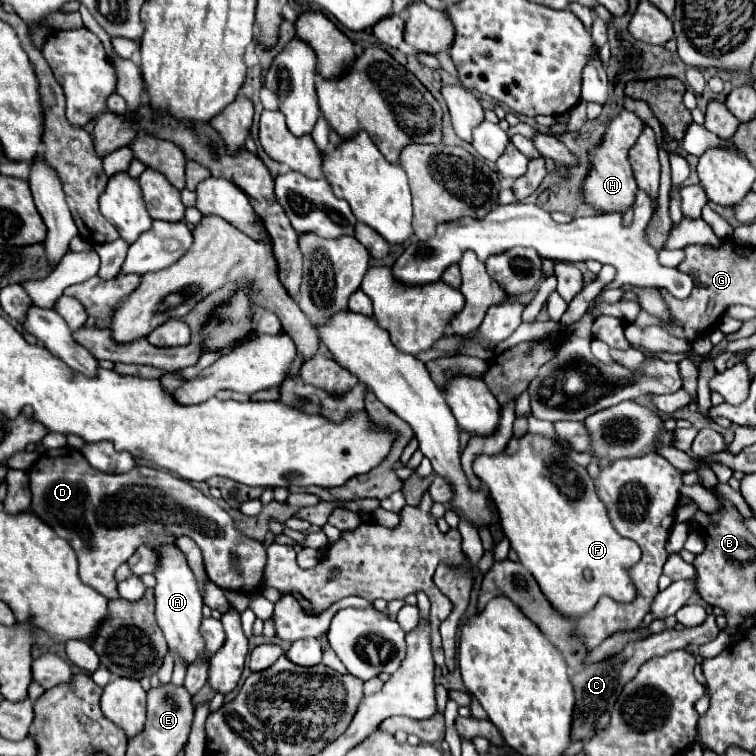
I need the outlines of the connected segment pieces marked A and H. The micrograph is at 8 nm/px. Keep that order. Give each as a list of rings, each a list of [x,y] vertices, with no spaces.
[[[163,545],[161,555],[159,555],[159,569],[155,573],[157,585],[155,585],[155,615],[157,623],[169,643],[169,651],[173,657],[183,659],[187,665],[199,661],[199,659],[209,659],[211,653],[205,649],[205,641],[201,637],[199,625],[203,619],[203,601],[197,589],[197,581],[193,577],[193,571],[189,569],[185,555],[175,547],[175,545]]]
[[[623,109],[621,115],[615,117],[607,125],[607,133],[603,137],[603,143],[591,151],[589,157],[591,157],[593,169],[583,185],[583,201],[587,205],[593,205],[605,213],[621,211],[621,213],[625,213],[625,217],[623,217],[625,223],[629,223],[633,217],[631,205],[633,205],[635,193],[637,193],[637,185],[635,185],[635,177],[631,173],[631,165],[627,161],[627,153],[633,147],[633,143],[637,141],[643,127],[645,127],[645,123],[635,113]]]

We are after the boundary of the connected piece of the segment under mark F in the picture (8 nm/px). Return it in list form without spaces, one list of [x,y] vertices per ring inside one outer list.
[[[525,433],[521,437],[513,435],[507,449],[503,449],[497,457],[479,455],[473,463],[473,471],[491,491],[501,515],[503,533],[509,537],[511,549],[517,551],[523,567],[529,569],[533,577],[537,577],[543,595],[557,611],[579,619],[595,607],[597,597],[601,595],[609,595],[611,599],[623,603],[635,599],[635,587],[627,575],[627,567],[633,567],[641,559],[641,549],[631,539],[617,535],[607,517],[605,505],[595,493],[593,479],[585,467],[577,465],[567,455],[567,449],[569,447],[561,445],[559,439],[553,437],[535,433]]]

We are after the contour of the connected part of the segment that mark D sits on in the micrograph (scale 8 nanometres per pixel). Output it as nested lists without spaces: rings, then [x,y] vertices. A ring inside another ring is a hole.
[[[61,447],[61,449],[49,449],[49,451],[45,451],[37,461],[35,461],[35,465],[29,469],[29,487],[31,487],[31,495],[33,495],[33,501],[31,501],[31,511],[37,515],[37,517],[41,517],[41,521],[47,521],[47,525],[51,525],[51,529],[59,535],[59,537],[65,537],[67,541],[69,541],[69,545],[75,549],[75,553],[77,553],[77,559],[79,559],[79,563],[81,563],[81,581],[83,583],[89,583],[91,587],[95,587],[99,593],[103,593],[105,597],[109,597],[109,599],[117,599],[119,597],[119,593],[117,593],[117,581],[115,581],[115,569],[121,565],[121,563],[125,563],[131,555],[133,555],[133,551],[137,551],[137,547],[139,545],[149,545],[149,547],[155,547],[157,545],[157,539],[159,539],[159,543],[173,543],[175,539],[179,539],[179,537],[183,537],[183,535],[187,535],[187,537],[191,537],[197,545],[199,545],[199,549],[203,551],[203,557],[205,557],[205,569],[207,569],[207,575],[209,575],[209,579],[217,585],[217,587],[221,587],[221,589],[229,589],[229,591],[239,591],[239,593],[245,593],[245,595],[249,595],[249,593],[253,593],[255,589],[259,589],[259,585],[261,585],[261,577],[263,577],[263,573],[265,573],[265,565],[267,565],[267,551],[265,551],[265,547],[263,547],[263,543],[261,541],[257,541],[257,539],[253,539],[253,537],[247,537],[247,535],[243,535],[243,533],[239,533],[239,529],[235,527],[235,523],[233,523],[233,519],[229,517],[229,513],[217,503],[217,501],[213,501],[213,499],[209,499],[209,497],[205,497],[199,489],[195,489],[189,481],[183,481],[183,479],[179,479],[179,477],[175,477],[175,475],[169,475],[167,471],[155,471],[153,473],[153,477],[139,477],[139,473],[137,471],[141,471],[139,467],[135,467],[133,471],[129,471],[129,473],[93,473],[93,475],[85,475],[83,471],[97,471],[97,469],[93,469],[91,465],[89,465],[89,461],[85,461],[85,457],[77,451],[77,449],[73,449],[73,447]]]

